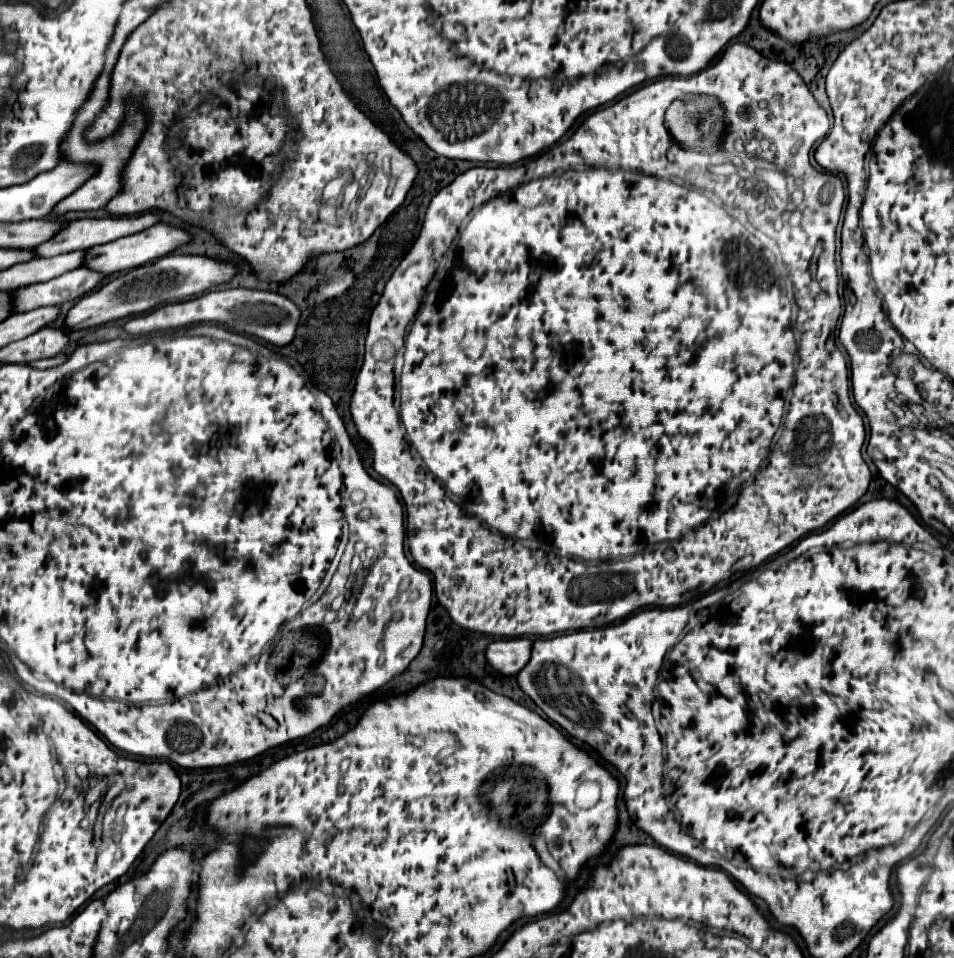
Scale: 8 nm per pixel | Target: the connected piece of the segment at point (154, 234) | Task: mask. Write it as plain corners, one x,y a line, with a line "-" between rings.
155,224
153,228
143,230
139,234
131,234
131,236
125,236
121,240
115,240
115,242
103,244
103,246
89,248
85,266
91,268
91,270
97,270
97,272
103,272
103,274
125,272
125,270
143,266
147,262
155,262
155,260
171,254
173,250
177,250
177,248
189,244
189,242
191,242
191,234
187,230
175,228
175,226
169,226
169,224

